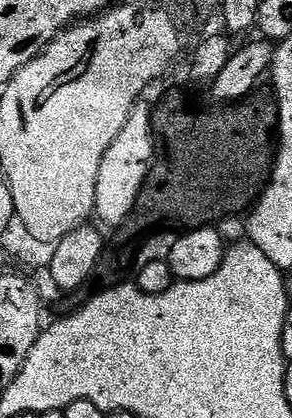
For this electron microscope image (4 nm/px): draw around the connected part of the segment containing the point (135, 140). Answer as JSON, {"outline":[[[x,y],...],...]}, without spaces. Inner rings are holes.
{"outline":[[[138,104],[131,112],[127,124],[123,124],[123,132],[115,136],[115,144],[107,148],[107,156],[99,168],[96,213],[105,214],[107,225],[120,228],[127,220],[127,216],[137,207],[145,177],[149,174],[154,161],[153,110],[145,107],[145,104]]]}

